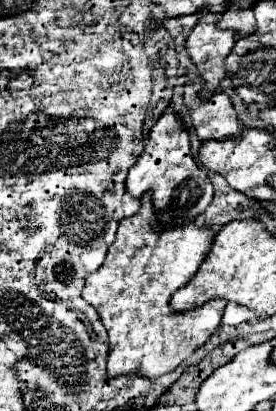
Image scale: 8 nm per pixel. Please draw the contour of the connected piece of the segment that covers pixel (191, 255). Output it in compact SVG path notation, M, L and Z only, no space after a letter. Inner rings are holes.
M151 192L141 196L141 208L137 214L121 220L117 230L117 240L109 246L103 266L97 272L87 276L87 282L83 288L83 298L97 308L101 322L109 332L111 350L109 350L107 370L111 378L123 376L123 374L141 374L141 376L157 378L157 374L167 374L175 366L179 366L185 358L189 358L197 348L201 348L217 330L223 308L227 304L225 300L215 298L205 306L197 306L185 312L175 312L169 306L171 294L179 286L187 284L187 280L193 278L201 262L207 258L213 238L215 238L215 230L211 230L209 226L199 228L195 222L185 222L183 226L169 226L161 230L161 224L153 208Z

